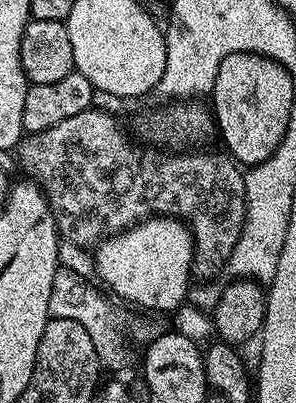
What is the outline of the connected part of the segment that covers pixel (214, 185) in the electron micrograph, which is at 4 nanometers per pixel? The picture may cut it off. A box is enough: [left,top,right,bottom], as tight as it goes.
[18,106,246,282]

